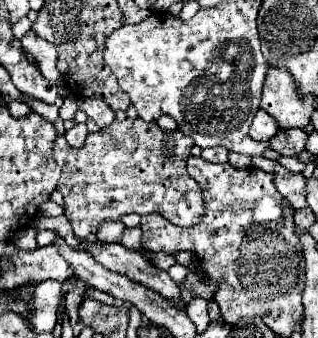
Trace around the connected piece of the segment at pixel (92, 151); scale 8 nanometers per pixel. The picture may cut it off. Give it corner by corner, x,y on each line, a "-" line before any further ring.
125,119
125,121
113,121
107,129
101,129
97,133
89,133
85,139
85,145
79,149
73,149
65,143
65,137
59,135
53,147
55,161
61,165
63,173
59,179
57,189
63,195
65,201
65,217
71,221
73,231
77,237
87,237
95,233
105,221
121,221
127,213
147,215
147,213
159,213
167,217
171,223
179,227
193,227
201,223
205,215
205,199
201,187
187,175
185,161
191,153
193,139
175,131
163,131
155,121
147,123
143,119

